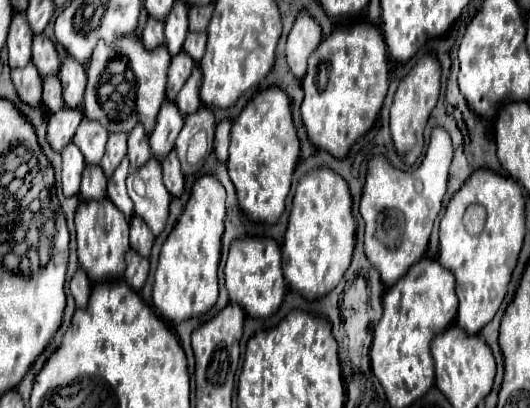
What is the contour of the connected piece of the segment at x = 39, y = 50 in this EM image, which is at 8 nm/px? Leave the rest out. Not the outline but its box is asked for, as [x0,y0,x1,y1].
[32,35,60,75]

